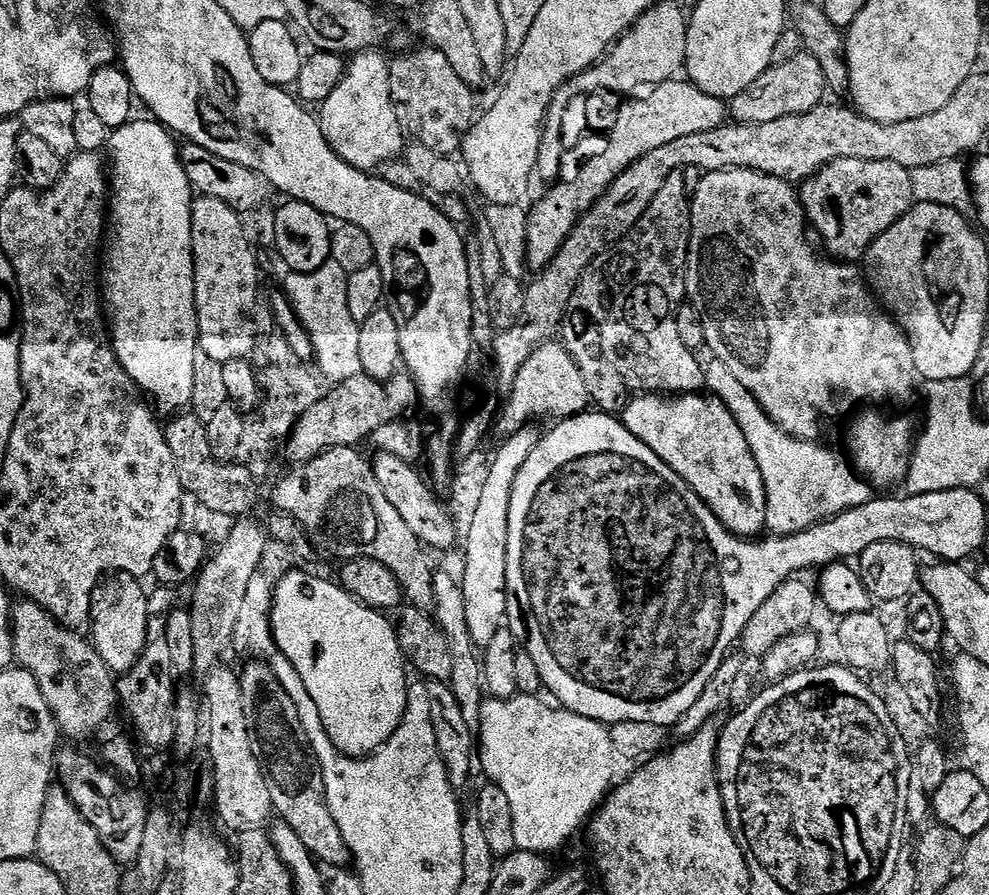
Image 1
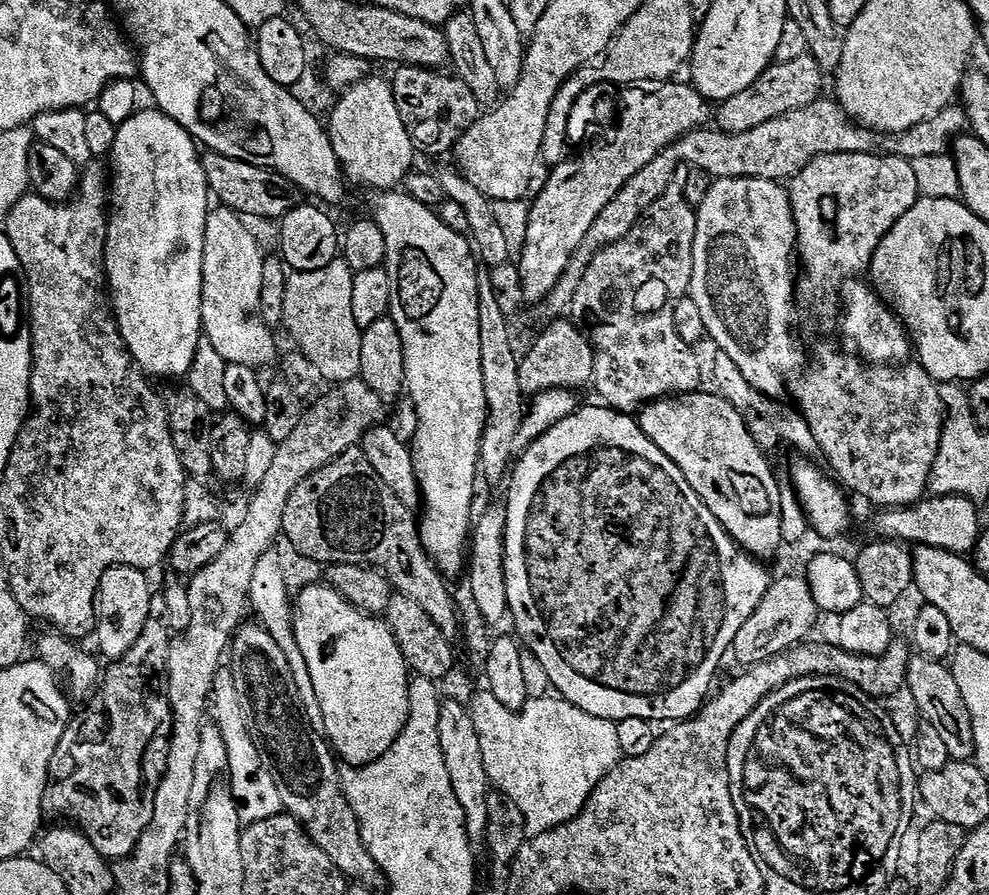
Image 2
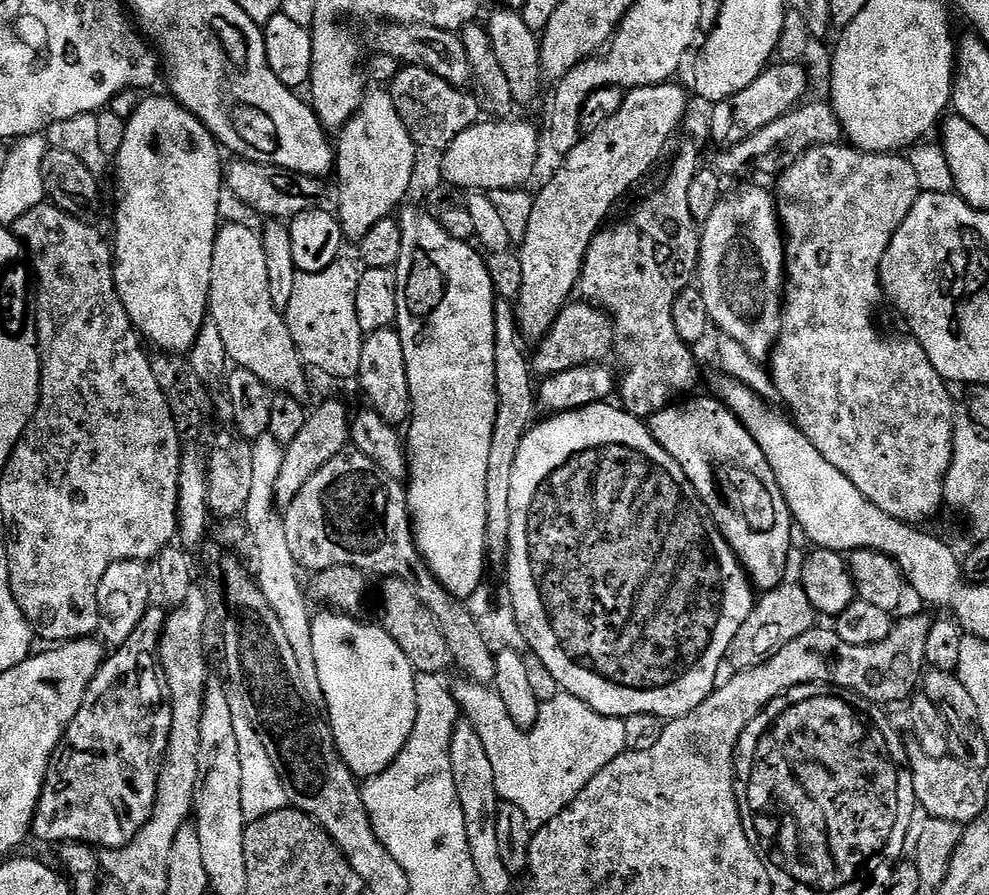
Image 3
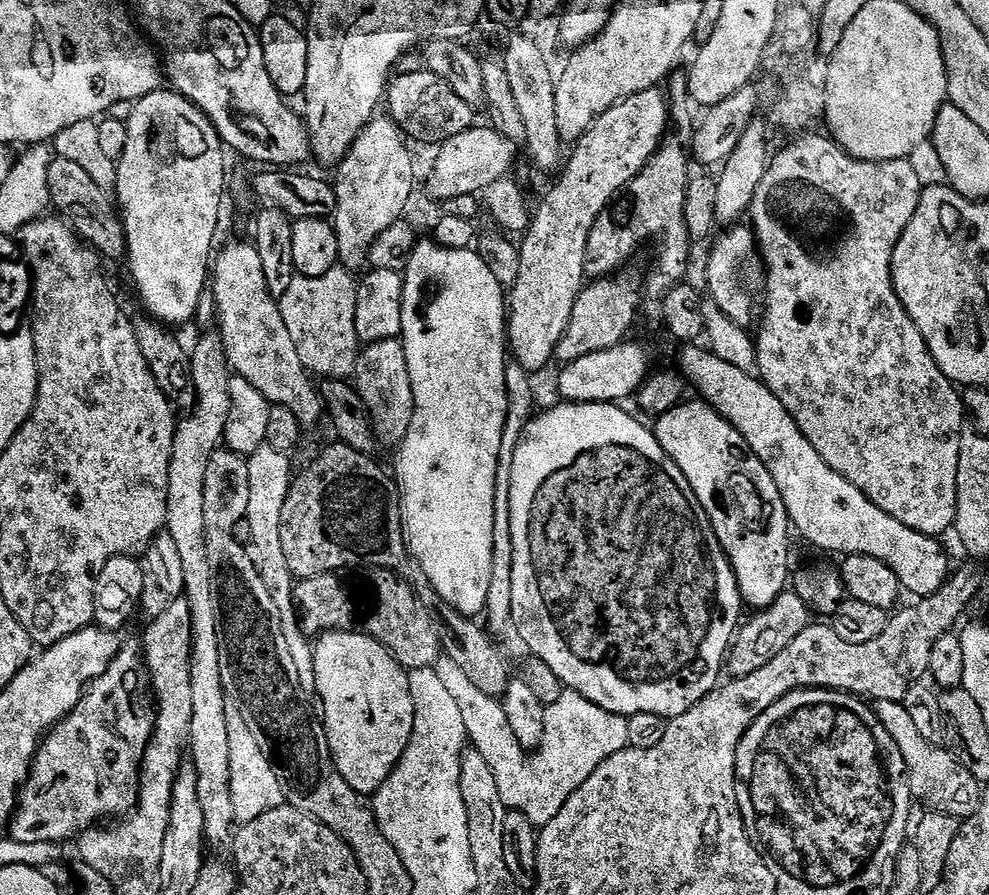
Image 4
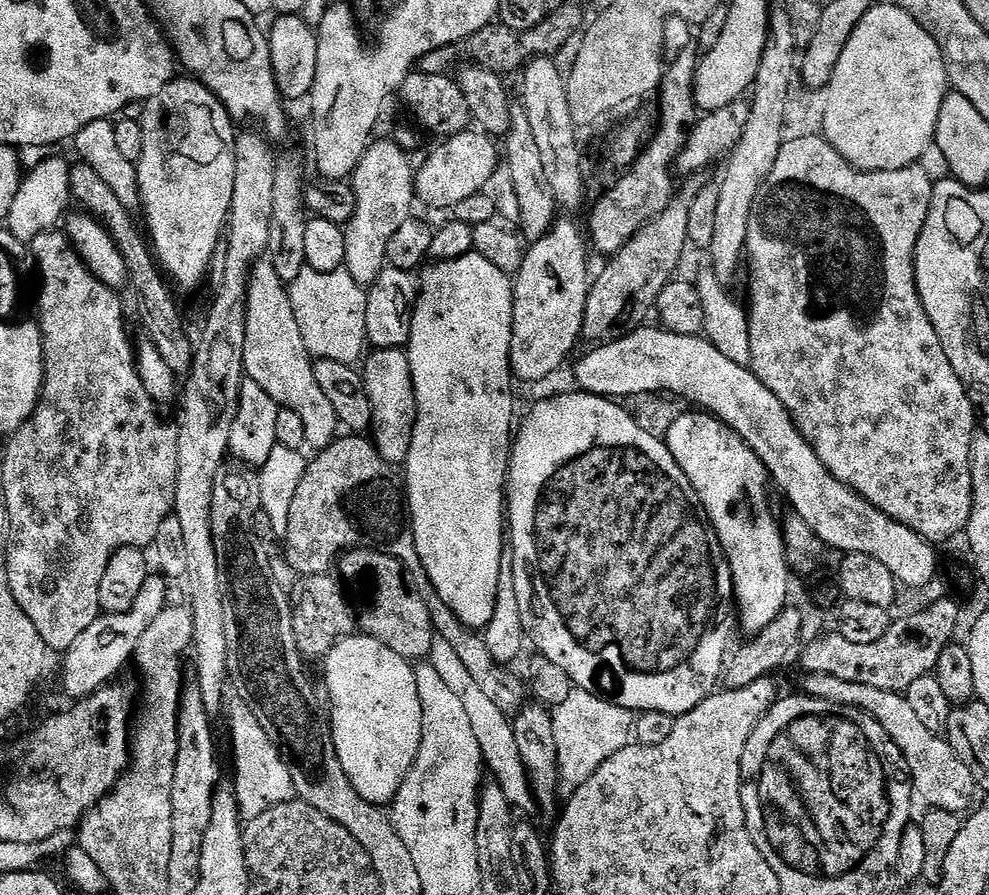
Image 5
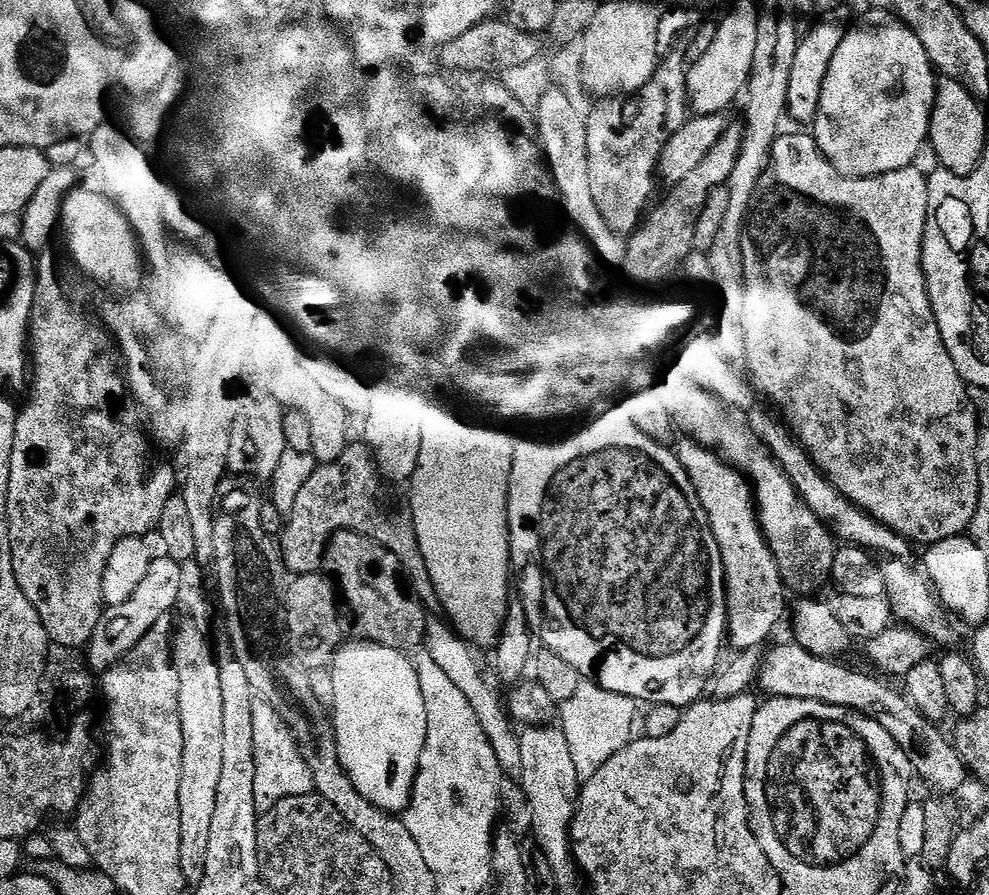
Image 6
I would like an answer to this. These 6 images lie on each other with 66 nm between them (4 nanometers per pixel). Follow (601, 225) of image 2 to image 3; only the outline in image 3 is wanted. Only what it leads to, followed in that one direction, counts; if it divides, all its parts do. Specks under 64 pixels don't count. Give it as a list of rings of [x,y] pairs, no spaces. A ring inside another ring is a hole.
[[[801,103],[782,118],[770,122],[770,126],[758,130],[758,134],[746,138],[746,142],[738,142],[738,146],[717,151],[716,161],[714,161],[716,171],[724,178],[740,176],[747,168],[757,168],[760,172],[779,174],[785,172],[798,157],[810,149],[823,144],[841,143],[840,123],[831,103],[808,103]]]

